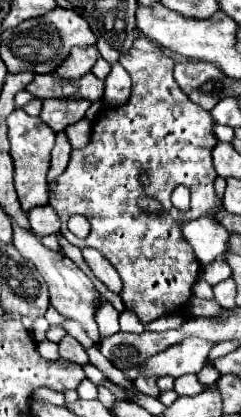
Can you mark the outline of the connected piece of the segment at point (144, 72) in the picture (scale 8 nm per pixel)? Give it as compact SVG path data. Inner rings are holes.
M139 36L131 50L119 58L119 64L129 72L133 80L131 98L125 106L119 108L105 108L99 114L99 120L93 122L91 140L85 148L73 150L67 170L55 178L49 186L49 206L57 212L61 218L61 234L75 246L85 248L91 246L99 250L119 272L123 280L123 292L121 298L127 306L127 310L135 312L143 324L157 320L165 314L175 314L187 306L187 300L191 298L191 286L195 284L199 272L197 272L197 256L191 248L191 244L181 234L181 224L187 220L193 220L193 216L205 216L207 212L215 210L219 204L219 198L213 190L213 182L217 178L213 168L213 148L217 146L217 136L213 132L215 120L211 112L199 108L197 104L191 104L187 96L181 92L181 88L175 84L173 78L173 60L163 54L163 50L149 42L149 38ZM141 174L149 176L149 184L143 186L139 182ZM175 186L187 186L191 190L191 210L179 212L171 204L171 192ZM141 196L153 196L163 204L163 214L143 214L137 208L137 198ZM73 214L83 214L91 222L91 234L81 240L75 234L69 232L67 220Z

